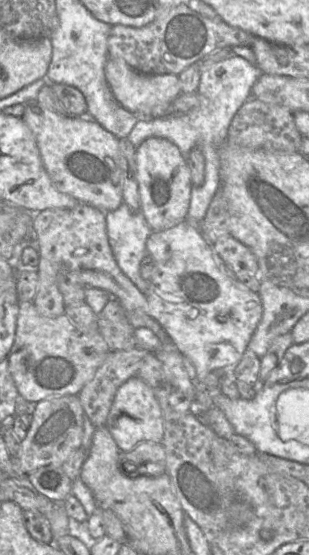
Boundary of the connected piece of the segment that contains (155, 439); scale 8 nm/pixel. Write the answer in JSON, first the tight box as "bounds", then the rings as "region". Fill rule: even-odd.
{"bounds":[106,377,164,452],"region":[[[137,377],[123,383],[116,392],[106,426],[122,452],[132,451],[142,443],[161,443],[164,437],[164,420],[160,404],[150,386]]]}

